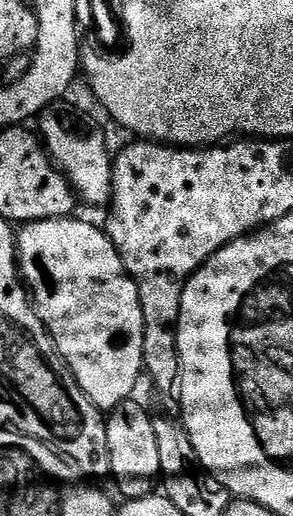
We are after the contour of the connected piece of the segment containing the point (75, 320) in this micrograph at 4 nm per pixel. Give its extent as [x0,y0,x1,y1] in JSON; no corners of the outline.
[16,216,144,412]

